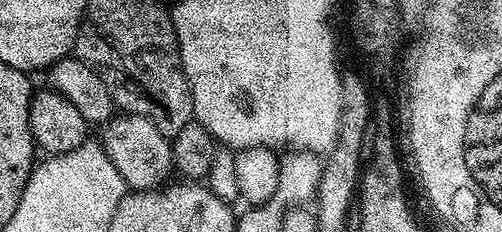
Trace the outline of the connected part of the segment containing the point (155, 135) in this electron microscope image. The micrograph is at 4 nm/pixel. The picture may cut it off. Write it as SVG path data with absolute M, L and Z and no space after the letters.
M121 114L114 117L102 129L101 145L117 172L120 172L128 189L147 191L158 189L174 171L171 141L152 121L136 114Z

